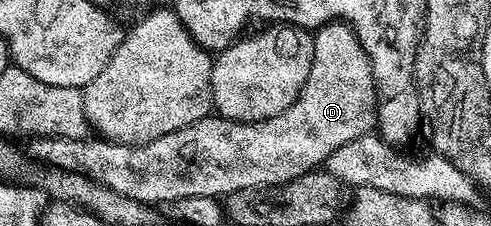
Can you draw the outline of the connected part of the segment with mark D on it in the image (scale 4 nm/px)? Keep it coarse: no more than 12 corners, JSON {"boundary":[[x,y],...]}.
{"boundary":[[353,27],[314,33],[278,117],[28,153],[145,205],[286,185],[375,128]]}

